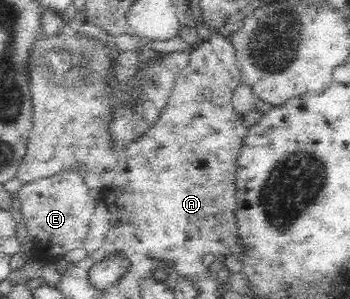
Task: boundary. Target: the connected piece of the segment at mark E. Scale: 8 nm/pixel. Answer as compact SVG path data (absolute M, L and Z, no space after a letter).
M71 171L24 183L16 194L18 208L24 216L29 234L37 236L37 246L33 250L35 258L53 262L53 258L58 254L64 255L74 248L83 246L98 205L98 196L85 185L83 174Z

